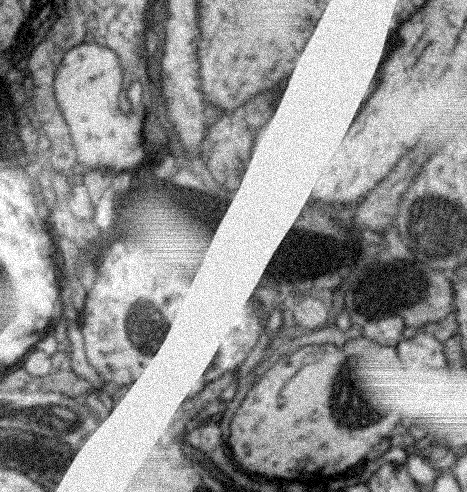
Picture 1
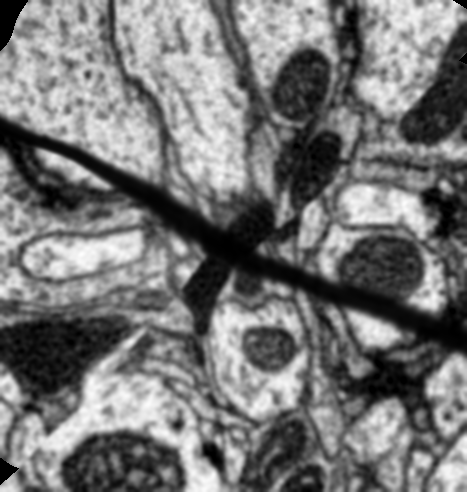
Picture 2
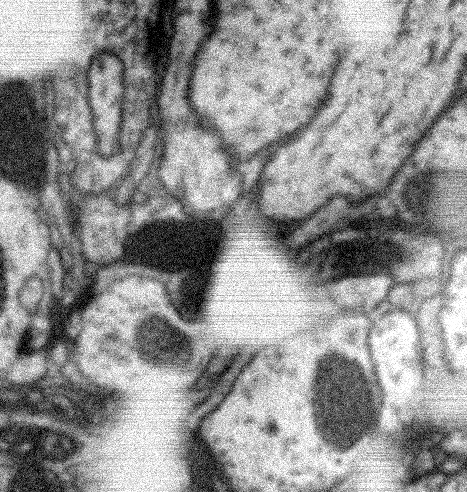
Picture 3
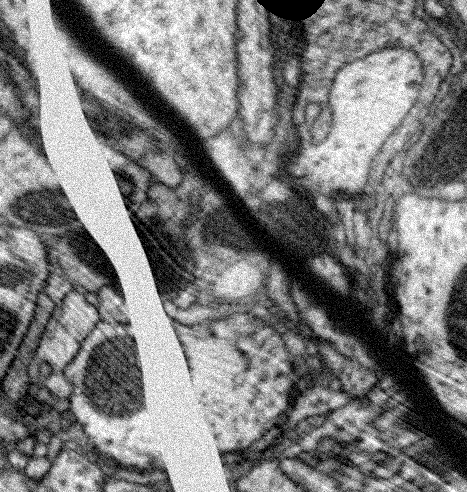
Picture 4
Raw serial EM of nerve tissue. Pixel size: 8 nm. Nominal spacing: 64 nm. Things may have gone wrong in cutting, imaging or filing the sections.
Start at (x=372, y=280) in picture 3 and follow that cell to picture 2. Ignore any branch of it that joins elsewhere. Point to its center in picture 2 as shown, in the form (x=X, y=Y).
(x=313, y=223)

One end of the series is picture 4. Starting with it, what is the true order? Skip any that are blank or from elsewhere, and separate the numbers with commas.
4, 1, 2, 3

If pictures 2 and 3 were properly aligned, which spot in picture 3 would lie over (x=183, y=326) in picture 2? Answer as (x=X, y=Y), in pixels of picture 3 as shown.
(x=102, y=251)

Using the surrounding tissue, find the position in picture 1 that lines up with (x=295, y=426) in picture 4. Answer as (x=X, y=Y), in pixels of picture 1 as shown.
(x=213, y=460)

